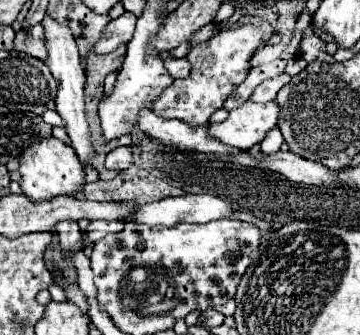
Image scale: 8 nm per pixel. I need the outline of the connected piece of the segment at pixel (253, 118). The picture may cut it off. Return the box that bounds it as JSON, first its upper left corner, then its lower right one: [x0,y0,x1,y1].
[210,100,280,150]

